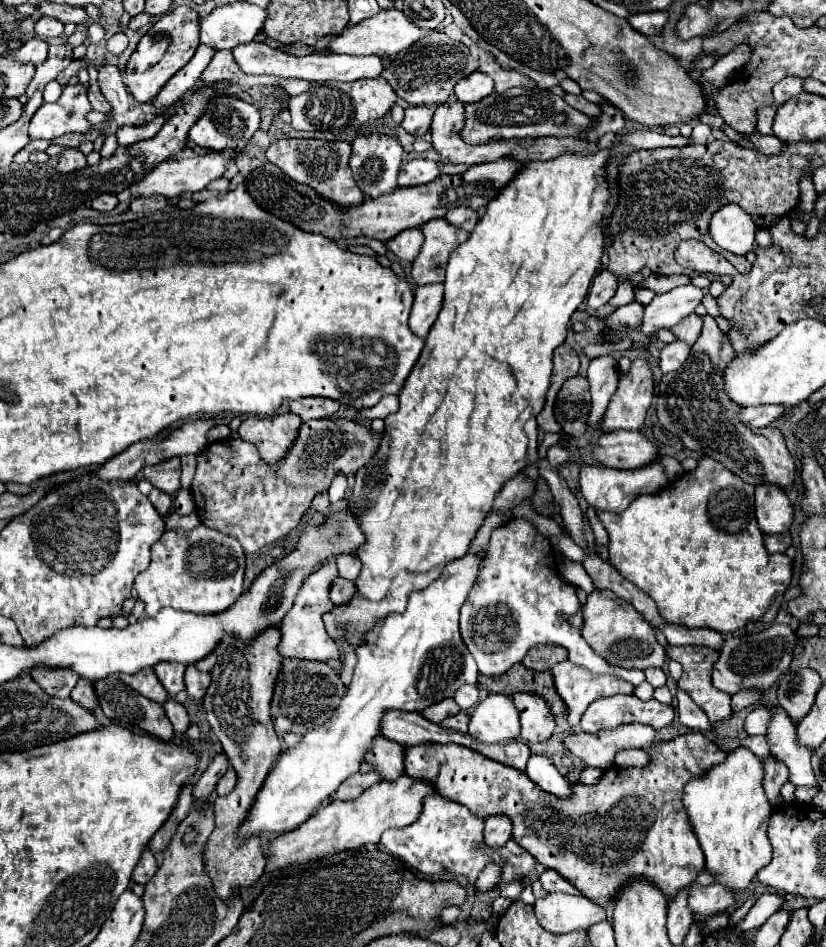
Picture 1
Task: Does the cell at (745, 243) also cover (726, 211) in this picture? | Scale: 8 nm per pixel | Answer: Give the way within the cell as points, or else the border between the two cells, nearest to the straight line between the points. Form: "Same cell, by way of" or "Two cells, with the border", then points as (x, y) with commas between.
Same cell, by way of (739, 227)

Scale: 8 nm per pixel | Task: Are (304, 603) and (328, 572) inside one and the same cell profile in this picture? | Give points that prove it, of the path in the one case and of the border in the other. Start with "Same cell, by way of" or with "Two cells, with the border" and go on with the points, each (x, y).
Same cell, by way of (312, 595)

